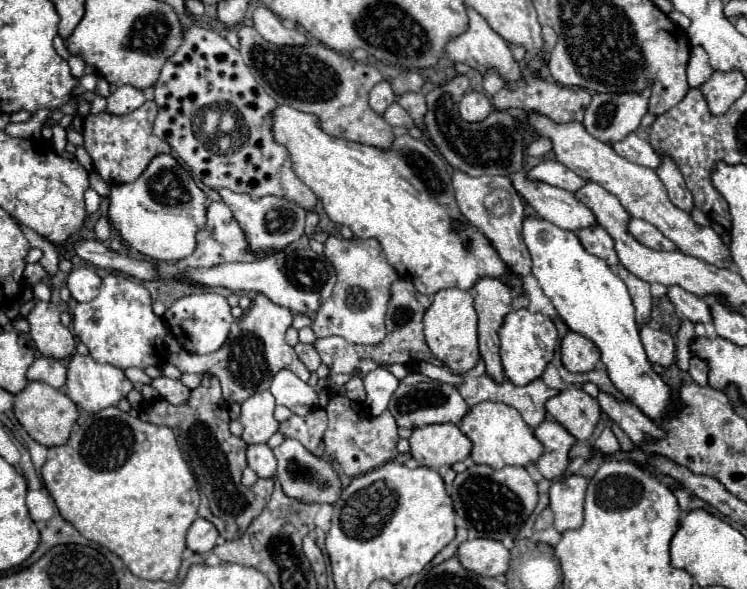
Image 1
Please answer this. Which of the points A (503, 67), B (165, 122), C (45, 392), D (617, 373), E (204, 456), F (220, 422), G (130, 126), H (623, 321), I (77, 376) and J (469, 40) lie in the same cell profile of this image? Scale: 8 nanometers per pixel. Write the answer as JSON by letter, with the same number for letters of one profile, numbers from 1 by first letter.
{"A":1,"B":2,"C":3,"D":4,"E":5,"F":5,"G":6,"H":4,"I":7,"J":1}

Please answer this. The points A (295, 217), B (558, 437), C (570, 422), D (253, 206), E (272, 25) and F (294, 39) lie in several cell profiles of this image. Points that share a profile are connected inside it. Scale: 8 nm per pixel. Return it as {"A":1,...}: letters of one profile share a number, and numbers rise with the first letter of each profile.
{"A":1,"B":2,"C":3,"D":1,"E":4,"F":4}

